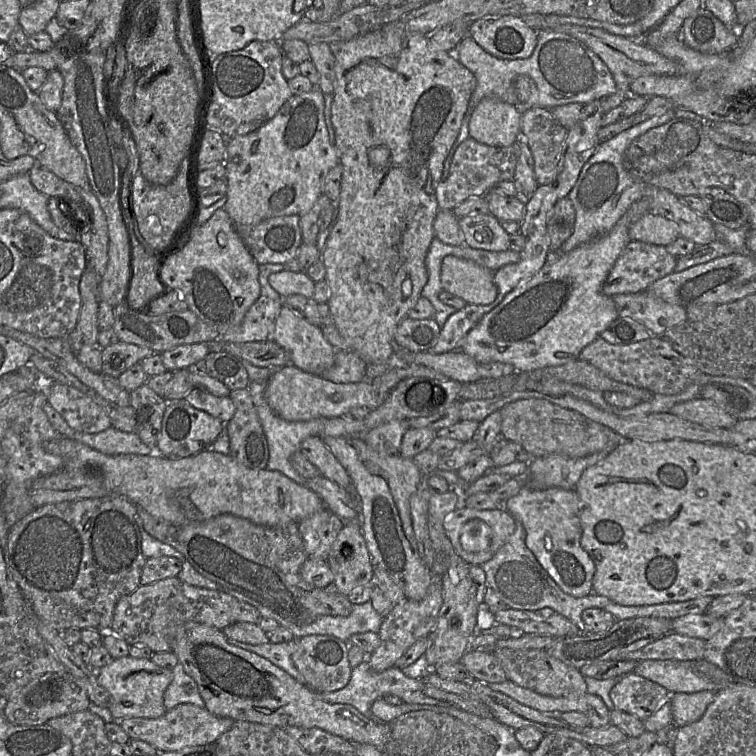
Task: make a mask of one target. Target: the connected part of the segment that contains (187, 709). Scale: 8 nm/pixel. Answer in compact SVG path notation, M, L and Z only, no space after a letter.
M181 704L181 705L167 711L164 715L162 715L159 718L149 719L149 718L135 717L135 718L124 719L121 721L116 721L116 722L120 723L120 726L128 734L130 739L144 741L144 742L150 744L151 746L153 746L156 750L158 750L158 752L174 752L174 751L179 751L179 750L188 748L188 747L195 747L195 746L201 746L201 745L207 745L210 743L214 743L218 739L218 737L220 735L222 735L223 733L225 733L226 731L228 731L236 721L234 721L230 718L223 718L223 717L215 716L212 713L210 713L207 709L205 709L204 707L198 707L193 704Z

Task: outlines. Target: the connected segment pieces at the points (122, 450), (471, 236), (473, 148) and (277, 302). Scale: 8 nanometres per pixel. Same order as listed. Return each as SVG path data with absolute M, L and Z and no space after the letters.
M112 426L98 433L75 434L74 439L106 455L154 453L135 432L123 432Z
M492 214L461 217L458 223L465 236L465 245L494 252L509 249L510 235Z
M466 139L453 154L448 177L436 188L439 210L453 210L468 198L484 196L496 183L513 180L517 159L518 149L512 146L494 147Z
M284 264L259 266L260 296L247 311L242 323L222 332L220 339L226 342L245 343L273 341L277 317L284 305L284 298L269 284L271 274L285 271Z

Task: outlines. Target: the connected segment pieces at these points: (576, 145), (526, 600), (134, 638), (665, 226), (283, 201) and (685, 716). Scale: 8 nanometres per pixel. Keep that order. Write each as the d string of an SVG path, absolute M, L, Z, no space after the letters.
M607 97L594 100L583 108L580 121L570 130L563 127L549 109L533 107L522 111L520 120L521 137L526 141L533 160L534 174L539 186L529 197L525 196L525 216L520 222L520 233L525 239L525 246L520 251L520 260L507 264L494 272L494 283L498 294L489 304L498 305L504 297L522 282L535 275L549 261L549 237L547 222L554 205L567 198L574 187L584 164L591 158L600 144L598 132L601 121L608 113L603 109Z
M516 522L516 529L508 541L503 544L496 554L482 565L486 574L487 587L492 588L500 599L510 608L518 610L539 610L552 608L573 622L583 633L588 634L588 628L582 620L581 614L588 608L600 608L610 612L616 621L635 617L664 617L675 619L688 614L704 614L713 598L699 597L681 602L668 602L653 605L620 605L609 598L590 593L584 597L574 597L564 592L539 563L533 552L527 547L526 531L520 522Z
M177 577L167 578L150 585L139 586L134 592L122 597L116 604L109 633L123 639L128 645L147 646L154 653L172 652L174 639L183 625L199 623L218 630L235 623L259 624L261 615L253 606L243 603L227 593L186 584Z
M647 213L630 226L629 237L631 241L666 247L681 235L679 226L675 222Z
M314 87L310 92L293 95L267 123L257 130L236 136L227 145L223 165L227 193L223 209L235 225L257 224L273 217L306 214L324 194L324 184L331 169L339 164L337 150L331 143L324 117L323 92Z
M700 691L671 694L673 724L676 727L683 727L698 721L704 715L707 707L713 702L716 693L713 691Z

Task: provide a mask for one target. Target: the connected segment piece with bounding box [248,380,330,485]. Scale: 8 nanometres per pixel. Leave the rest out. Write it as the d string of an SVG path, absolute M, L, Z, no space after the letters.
M268 380L256 382L250 381L248 387L268 443L269 460L266 469L279 471L298 484L305 485L307 479L300 476L292 467L290 458L295 452L300 451L301 444L306 438L311 436L322 437L323 427L330 418L320 417L307 421L287 421L281 418L271 409L265 398L267 382Z

